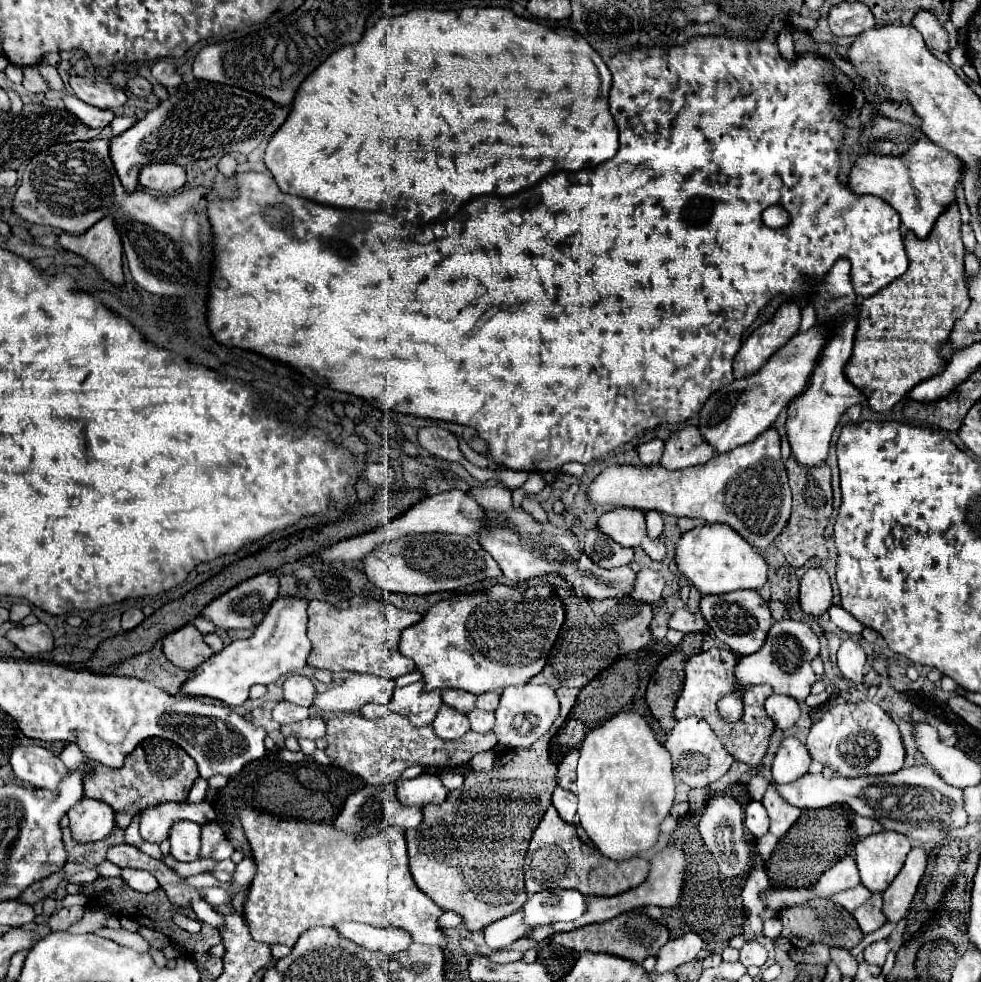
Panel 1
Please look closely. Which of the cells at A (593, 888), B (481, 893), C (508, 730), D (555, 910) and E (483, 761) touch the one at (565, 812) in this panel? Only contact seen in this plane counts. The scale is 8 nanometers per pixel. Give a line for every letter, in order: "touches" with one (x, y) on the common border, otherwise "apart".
A: touches (559, 815)
B: touches (551, 795)
C: apart
D: apart
E: apart

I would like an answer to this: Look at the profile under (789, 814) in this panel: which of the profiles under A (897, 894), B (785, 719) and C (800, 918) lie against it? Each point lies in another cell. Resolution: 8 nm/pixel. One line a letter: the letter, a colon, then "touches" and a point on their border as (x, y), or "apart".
A: apart
B: apart
C: apart

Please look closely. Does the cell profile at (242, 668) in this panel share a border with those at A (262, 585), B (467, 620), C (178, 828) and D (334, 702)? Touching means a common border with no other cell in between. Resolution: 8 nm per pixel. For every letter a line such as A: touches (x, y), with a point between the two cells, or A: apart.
A: touches (265, 613)
B: apart
C: apart
D: apart

